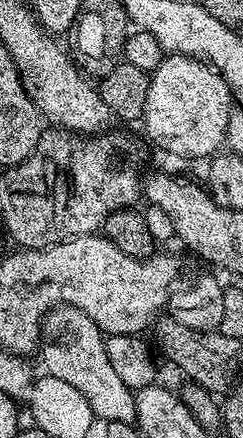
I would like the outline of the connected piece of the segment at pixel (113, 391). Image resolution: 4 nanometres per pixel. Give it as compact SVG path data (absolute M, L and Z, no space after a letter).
M63 304L51 308L42 321L40 353L45 375L60 378L74 386L88 400L99 421L131 422L137 414L135 393L124 384L109 361L104 333L98 329L89 312Z

